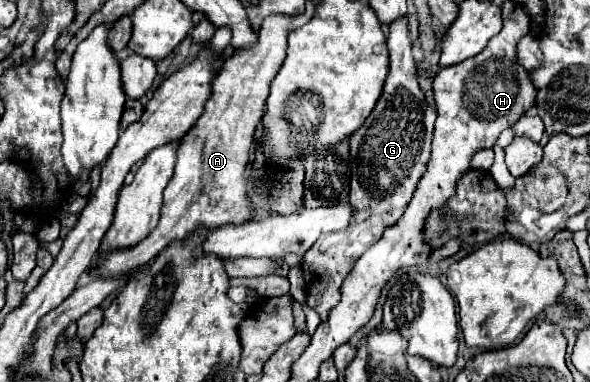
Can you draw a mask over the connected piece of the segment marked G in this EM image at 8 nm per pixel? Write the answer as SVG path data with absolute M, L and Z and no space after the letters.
M398 19L398 23L390 25L390 71L384 81L384 91L366 123L350 135L350 203L354 207L350 225L346 227L346 231L322 235L302 257L306 303L320 315L322 321L338 303L340 285L350 273L356 259L362 255L362 251L366 251L382 237L386 227L394 225L400 219L428 167L436 111L426 105L424 93L418 87L412 43L408 39L406 23L408 19Z

